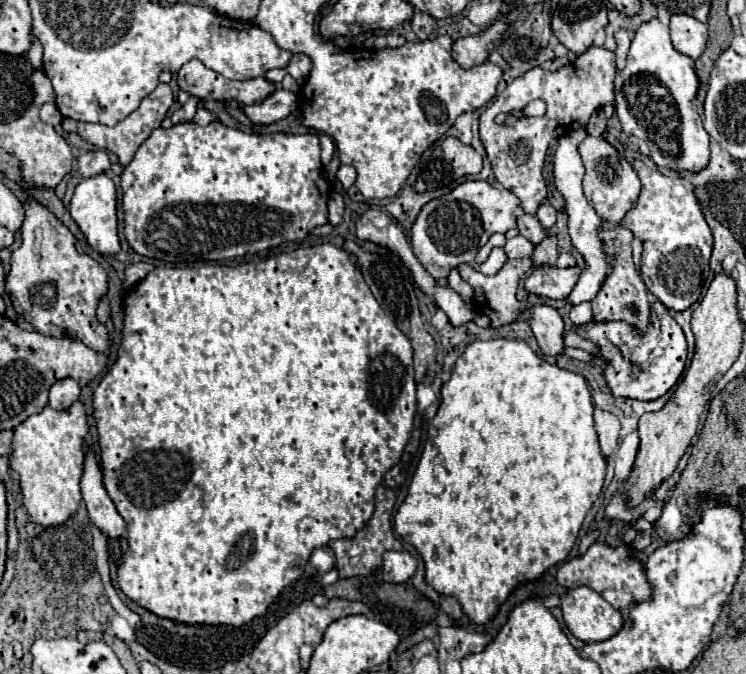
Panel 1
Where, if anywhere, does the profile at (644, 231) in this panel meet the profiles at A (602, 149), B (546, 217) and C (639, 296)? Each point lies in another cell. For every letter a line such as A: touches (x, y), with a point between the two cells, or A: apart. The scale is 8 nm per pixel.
A: touches (638, 195)
B: apart
C: touches (643, 283)

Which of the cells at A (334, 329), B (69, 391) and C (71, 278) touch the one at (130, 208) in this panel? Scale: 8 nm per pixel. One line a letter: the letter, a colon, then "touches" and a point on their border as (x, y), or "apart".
A: touches (205, 262)
B: apart
C: apart

